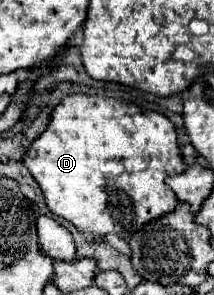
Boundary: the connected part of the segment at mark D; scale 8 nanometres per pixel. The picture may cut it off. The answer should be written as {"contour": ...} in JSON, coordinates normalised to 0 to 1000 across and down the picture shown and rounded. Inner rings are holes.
{"contour":[[[318,319],[299,325],[299,339],[243,373],[234,386],[234,414],[224,414],[224,434],[140,488],[140,508],[121,508],[112,522],[112,556],[121,569],[140,576],[140,590],[159,597],[159,610],[178,617],[206,671],[215,671],[215,692],[234,705],[243,725],[336,753],[374,786],[411,793],[421,807],[411,814],[449,814],[458,800],[495,800],[495,793],[617,793],[636,786],[664,759],[738,739],[738,732],[766,732],[785,719],[813,712],[813,698],[832,692],[822,664],[804,658],[804,644],[776,631],[766,603],[776,597],[804,597],[804,590],[841,590],[869,556],[850,549],[850,529],[841,529],[841,502],[832,502],[832,481],[822,481],[822,441],[813,441],[813,420],[748,380],[720,380],[720,373],[664,373],[645,366],[636,353],[617,346],[589,346],[589,339],[561,339],[561,332],[467,332],[467,325],[411,325],[411,319]]]}

